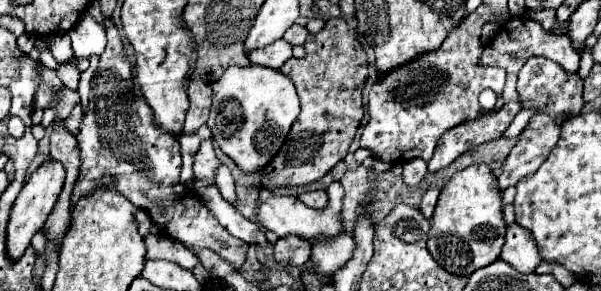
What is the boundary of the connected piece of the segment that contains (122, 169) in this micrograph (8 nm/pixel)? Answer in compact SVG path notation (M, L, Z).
M104 16L104 24L106 24L106 32L108 32L108 44L106 44L104 54L100 56L100 66L90 82L92 90L90 90L90 98L88 98L88 108L84 110L84 118L80 122L78 136L76 136L80 150L82 150L82 168L80 168L80 178L74 186L72 202L76 204L80 198L84 198L92 190L96 190L104 174L114 174L118 192L122 192L136 208L148 212L152 222L160 230L164 230L170 238L174 238L174 240L180 238L180 242L188 248L198 248L198 250L210 248L220 258L224 258L234 270L240 270L246 260L248 244L240 242L232 234L228 234L228 230L224 230L224 226L220 226L220 222L216 222L216 216L208 208L204 208L204 202L200 202L200 198L196 198L196 192L190 186L182 186L182 182L180 182L180 168L182 168L180 144L176 142L176 138L172 138L170 134L162 132L158 126L152 124L150 106L144 102L142 96L134 94L132 64L126 58L124 42L120 38L116 24L112 22L112 16Z

